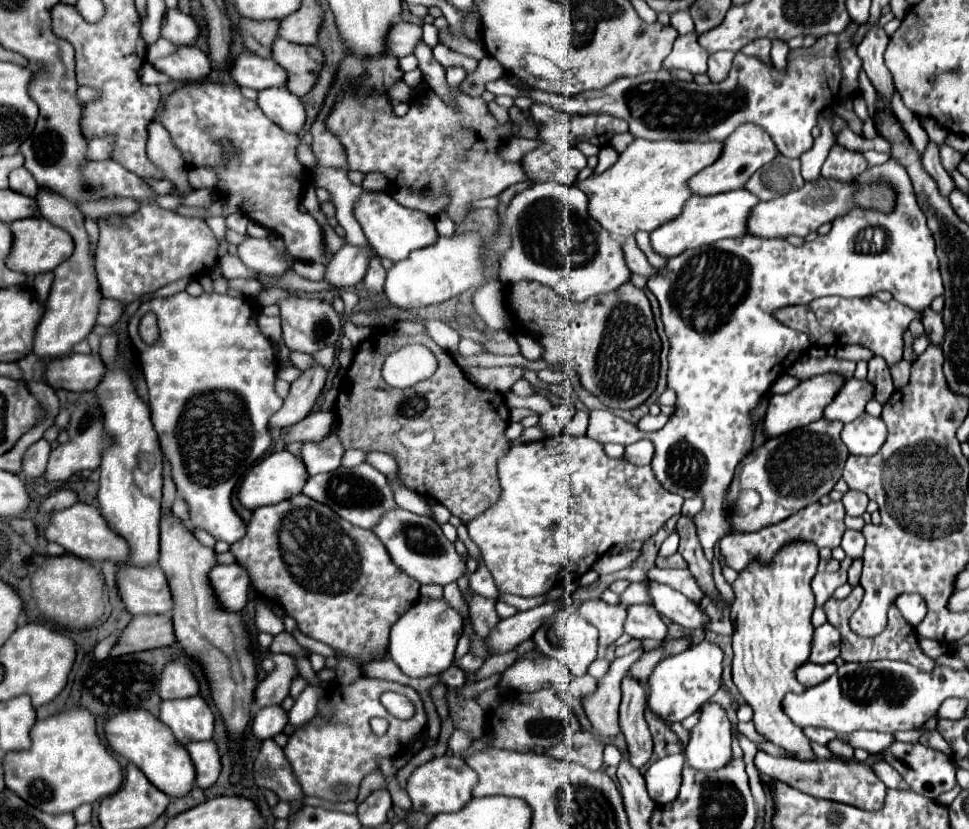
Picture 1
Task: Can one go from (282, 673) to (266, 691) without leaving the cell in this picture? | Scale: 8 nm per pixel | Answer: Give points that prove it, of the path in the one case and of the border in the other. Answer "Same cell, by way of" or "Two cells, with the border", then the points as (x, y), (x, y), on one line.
Same cell, by way of (275, 683)

